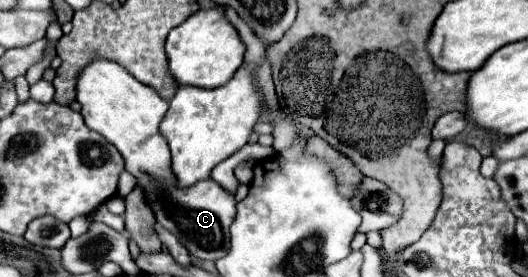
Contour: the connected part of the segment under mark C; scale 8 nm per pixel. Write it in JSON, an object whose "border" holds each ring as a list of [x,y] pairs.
{"border":[[[92,59],[76,77],[76,101],[82,105],[84,123],[106,137],[124,157],[126,171],[132,173],[146,191],[156,221],[172,231],[180,243],[198,259],[216,261],[230,249],[230,223],[236,217],[234,195],[224,191],[216,181],[198,181],[188,189],[174,187],[170,169],[170,149],[158,133],[158,125],[168,111],[164,101],[152,87],[136,81],[122,65],[108,59]]]}

